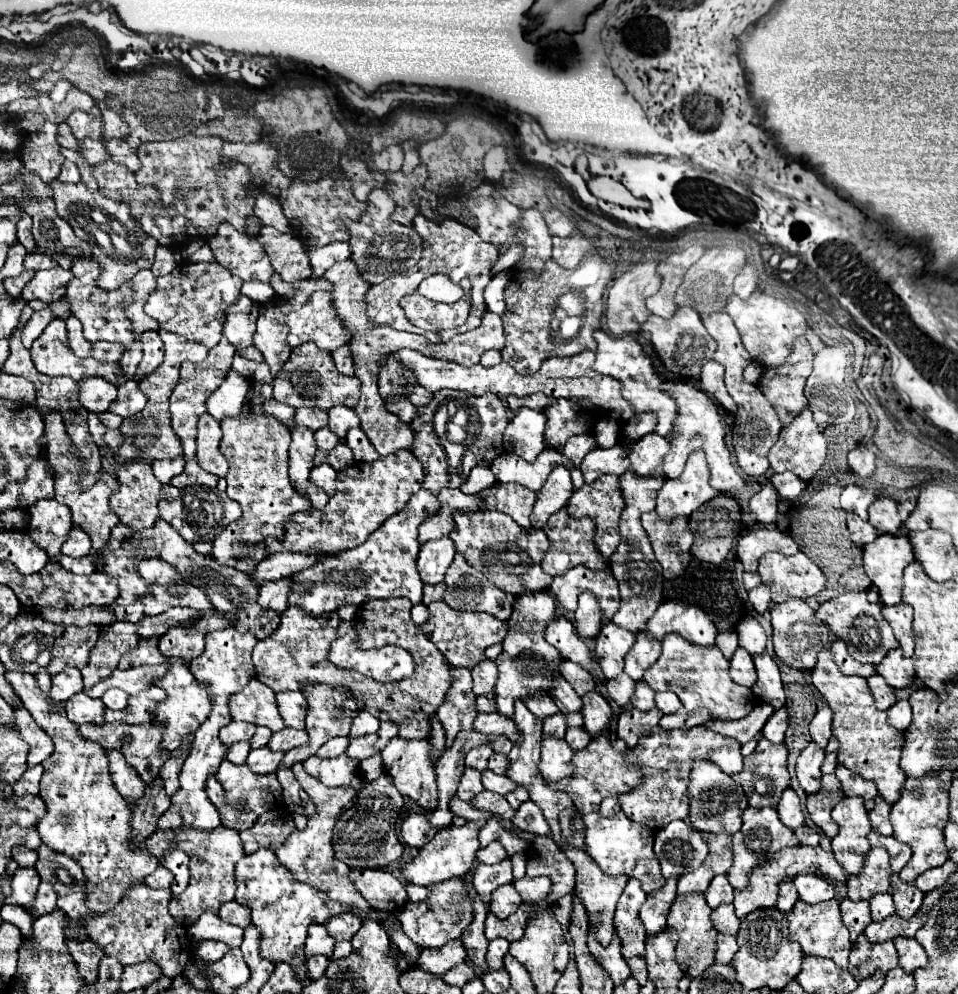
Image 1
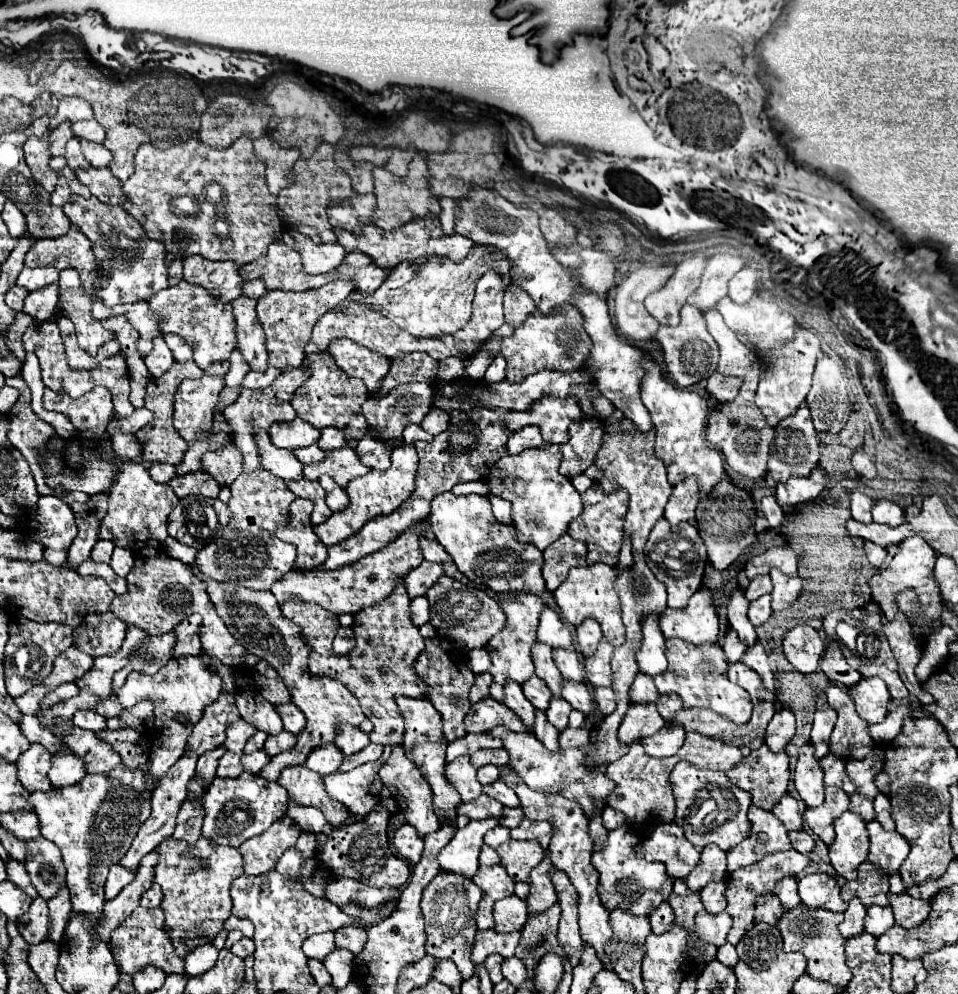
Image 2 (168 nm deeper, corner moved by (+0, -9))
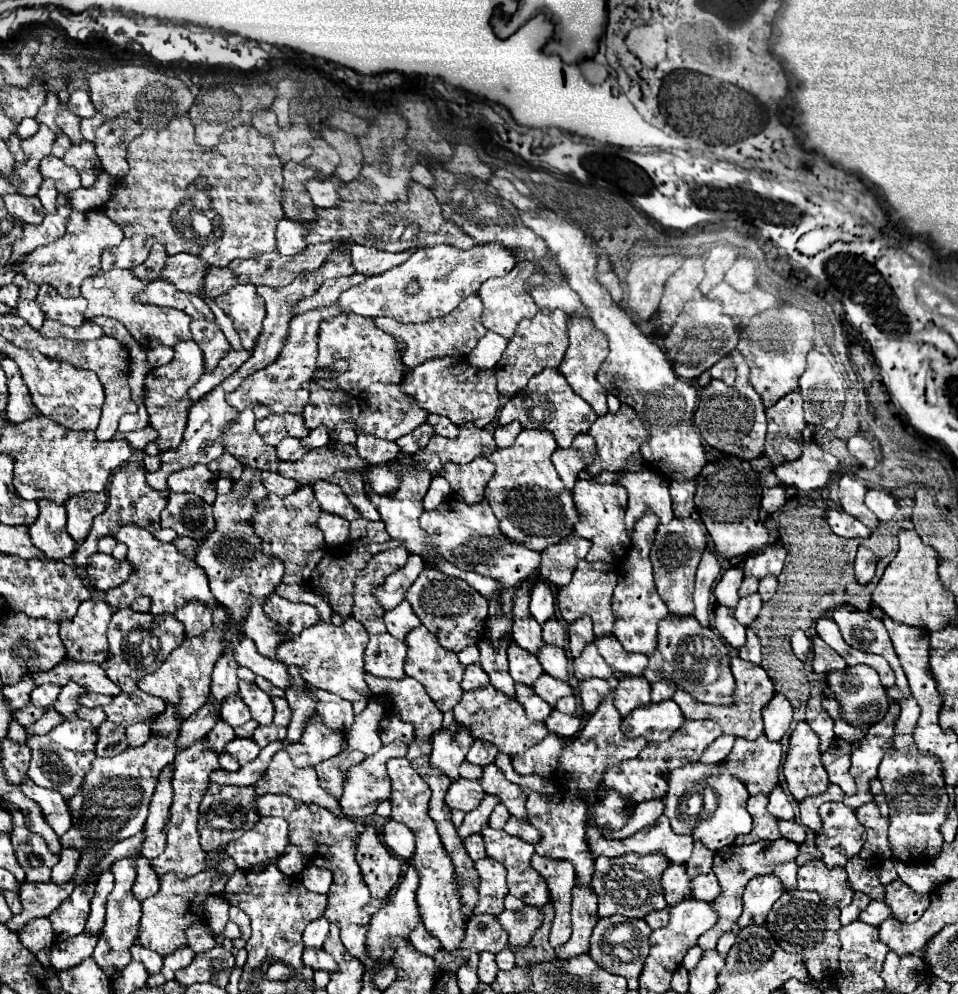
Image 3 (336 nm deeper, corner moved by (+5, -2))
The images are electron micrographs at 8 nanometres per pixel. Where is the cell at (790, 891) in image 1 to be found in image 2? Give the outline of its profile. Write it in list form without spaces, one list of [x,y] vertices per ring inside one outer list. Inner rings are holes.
[[[785,877],[785,879],[779,879],[777,881],[777,887],[775,887],[775,895],[781,899],[783,907],[789,911],[791,907],[797,907],[801,903],[799,899],[799,893],[797,893],[797,879],[795,877]]]

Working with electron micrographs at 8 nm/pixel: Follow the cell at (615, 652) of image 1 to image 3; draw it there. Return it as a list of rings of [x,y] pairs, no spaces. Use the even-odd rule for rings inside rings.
[[[594,642],[588,644],[578,658],[574,658],[574,676],[578,680],[586,680],[594,676],[608,680],[612,676],[612,670],[604,662],[604,658],[598,654],[598,648]]]

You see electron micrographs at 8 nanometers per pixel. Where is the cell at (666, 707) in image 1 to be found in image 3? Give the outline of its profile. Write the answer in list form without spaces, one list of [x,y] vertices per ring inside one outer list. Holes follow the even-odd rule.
[[[660,680],[656,684],[652,684],[652,702],[658,704],[662,700],[672,698],[672,694],[676,692],[676,684],[672,680]]]

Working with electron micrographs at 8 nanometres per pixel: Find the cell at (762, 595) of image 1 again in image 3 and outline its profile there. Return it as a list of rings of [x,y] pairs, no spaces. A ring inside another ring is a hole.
[[[758,592],[756,594],[750,594],[750,596],[744,596],[744,598],[740,598],[740,604],[734,610],[734,618],[740,624],[750,626],[756,620],[760,608],[762,608],[762,598],[760,598]]]

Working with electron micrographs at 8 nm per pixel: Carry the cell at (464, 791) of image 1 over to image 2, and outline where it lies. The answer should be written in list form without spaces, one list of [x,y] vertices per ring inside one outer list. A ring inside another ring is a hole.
[[[461,755],[453,763],[445,765],[445,777],[459,791],[461,801],[471,801],[481,795],[483,785],[477,781],[475,773],[477,769],[471,765],[469,755]]]

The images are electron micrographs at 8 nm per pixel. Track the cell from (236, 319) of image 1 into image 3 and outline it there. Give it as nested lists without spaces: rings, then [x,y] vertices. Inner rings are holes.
[[[252,284],[234,286],[230,292],[218,296],[216,304],[232,318],[242,346],[252,350],[262,332],[262,320],[266,316],[264,300],[260,300],[256,288]]]

